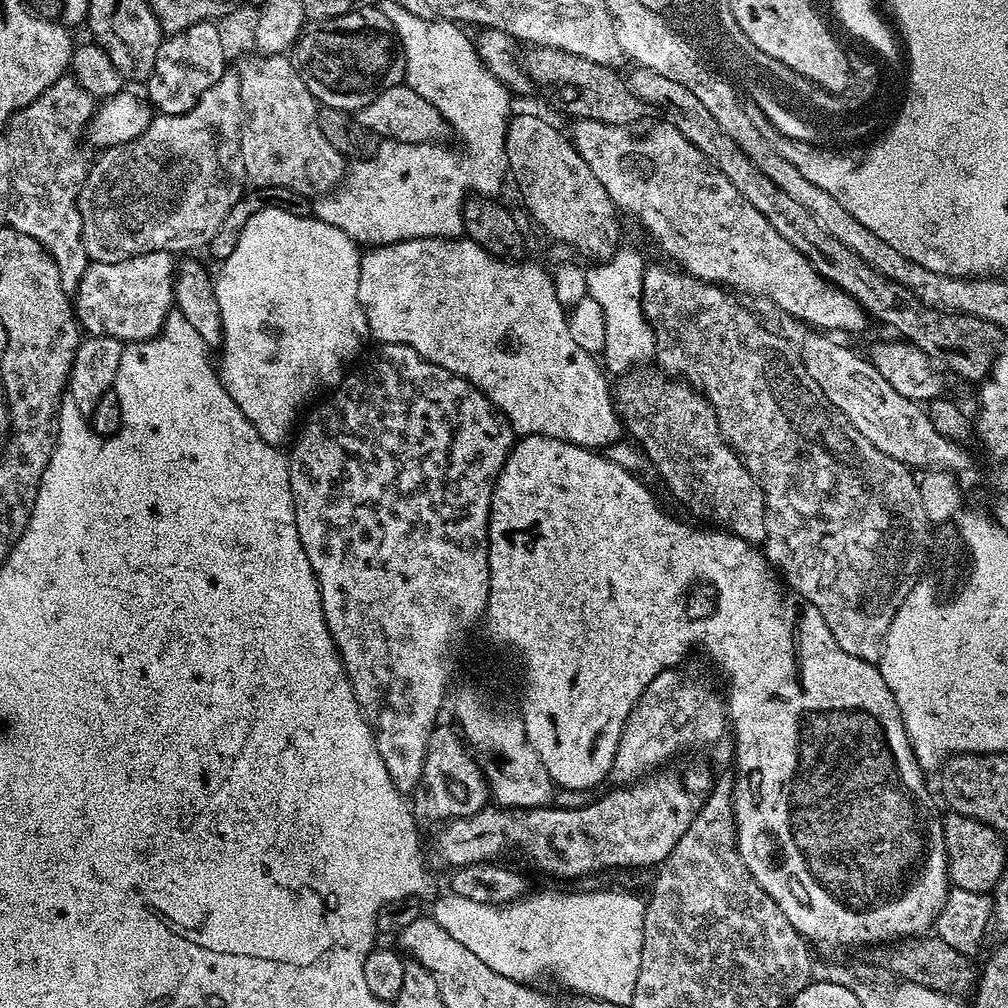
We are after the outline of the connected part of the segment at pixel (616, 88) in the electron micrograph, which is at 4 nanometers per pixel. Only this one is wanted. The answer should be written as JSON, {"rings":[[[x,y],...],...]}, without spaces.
{"rings":[[[529,47],[523,53],[524,72],[532,79],[533,85],[540,88],[565,112],[576,120],[600,120],[603,124],[632,126],[635,120],[650,112],[650,105],[639,100],[632,93],[629,81],[616,73],[615,67],[590,62],[574,54],[566,54],[553,48]]]}

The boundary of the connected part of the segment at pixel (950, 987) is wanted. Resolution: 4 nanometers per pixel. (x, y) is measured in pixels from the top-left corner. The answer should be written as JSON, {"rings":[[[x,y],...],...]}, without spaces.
{"rings":[[[904,938],[899,942],[893,943],[891,946],[880,946],[875,949],[876,956],[880,960],[884,960],[884,964],[896,976],[901,976],[901,981],[917,984],[923,988],[929,988],[935,992],[944,992],[947,996],[955,996],[957,998],[967,997],[967,992],[971,993],[978,984],[978,968],[972,965],[973,961],[967,956],[963,956],[958,950],[954,950],[954,946],[946,946],[946,942],[939,938]]]}

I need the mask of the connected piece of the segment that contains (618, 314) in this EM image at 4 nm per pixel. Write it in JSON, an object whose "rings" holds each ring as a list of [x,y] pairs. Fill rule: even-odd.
{"rings":[[[627,246],[621,247],[603,262],[596,262],[587,269],[587,295],[602,306],[606,324],[606,342],[602,351],[602,364],[613,377],[619,378],[639,369],[656,354],[656,339],[652,327],[642,310],[640,295],[644,281],[646,261]],[[604,358],[604,360],[603,360]],[[612,372],[613,373],[612,373]]]}

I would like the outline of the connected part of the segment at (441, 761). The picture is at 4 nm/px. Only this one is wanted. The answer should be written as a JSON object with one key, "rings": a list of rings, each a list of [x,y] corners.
{"rings":[[[432,752],[430,758],[425,758],[419,782],[412,793],[413,812],[419,821],[447,822],[451,819],[468,819],[469,816],[478,813],[487,807],[490,798],[490,789],[487,777],[483,773],[481,765],[472,766],[466,758],[458,758],[454,752]]]}

